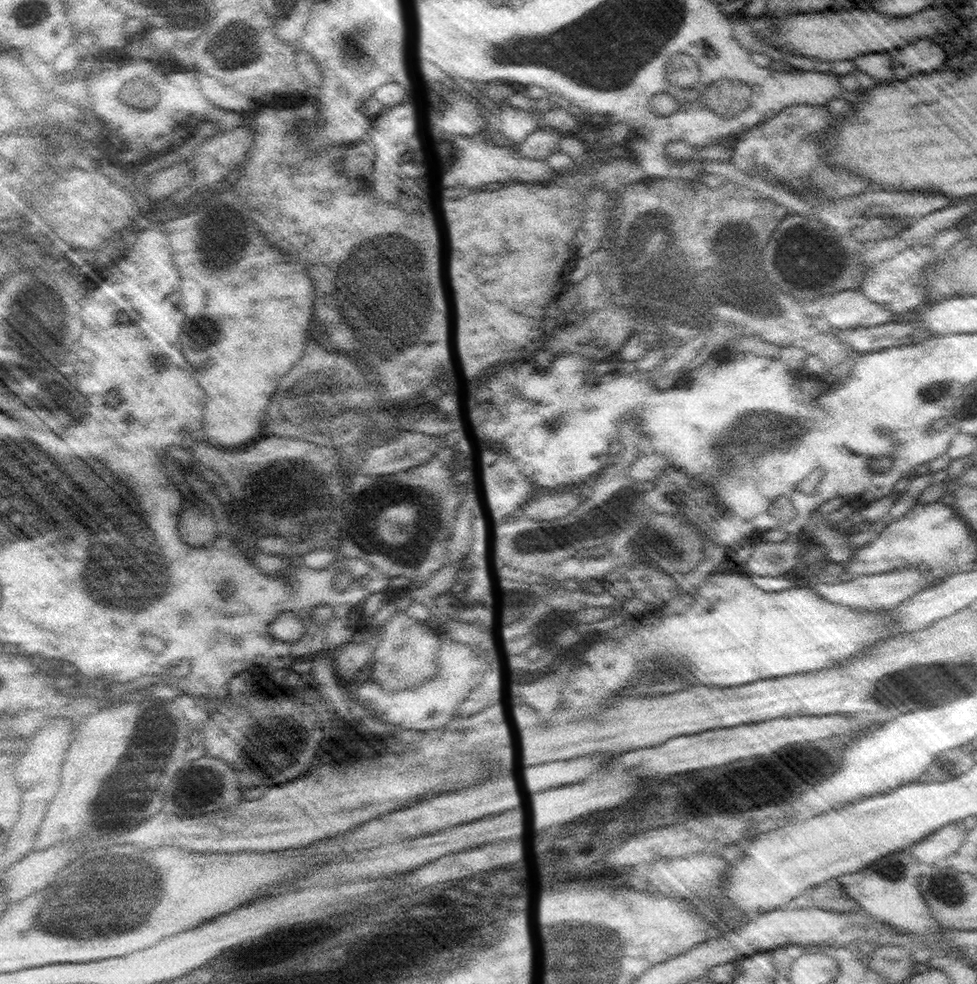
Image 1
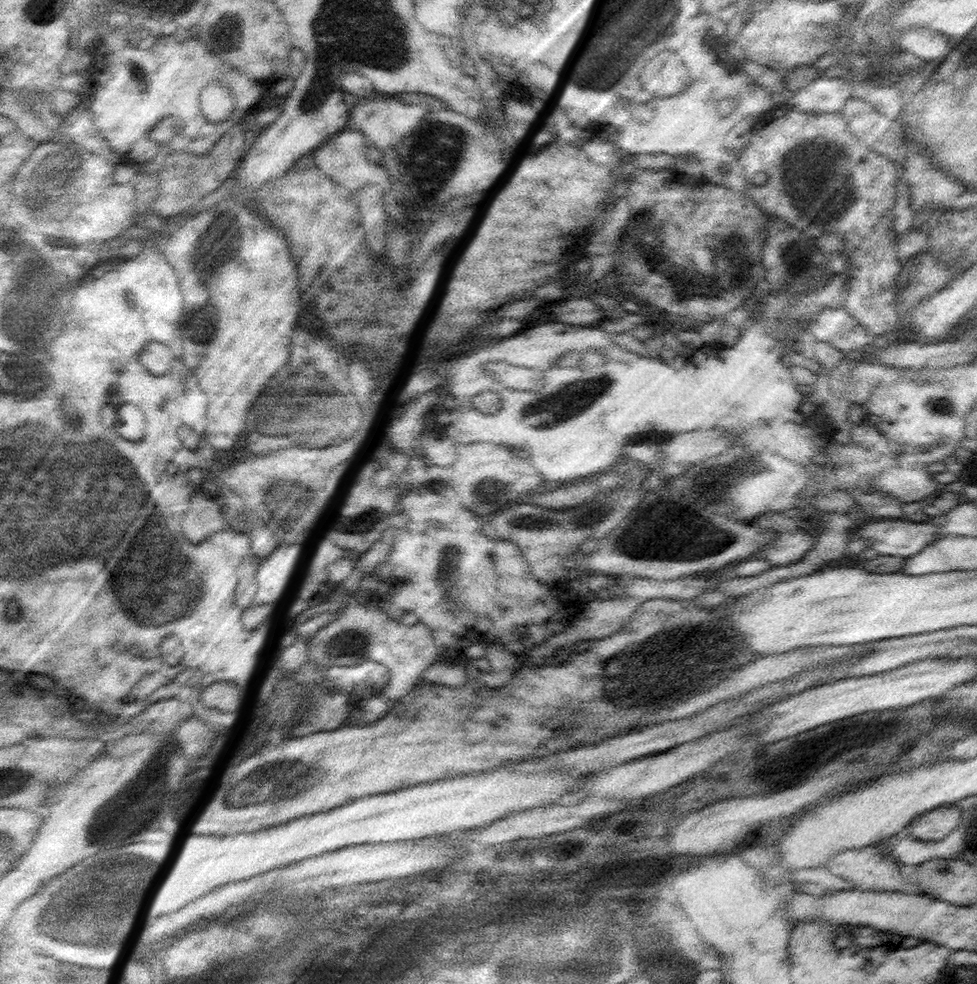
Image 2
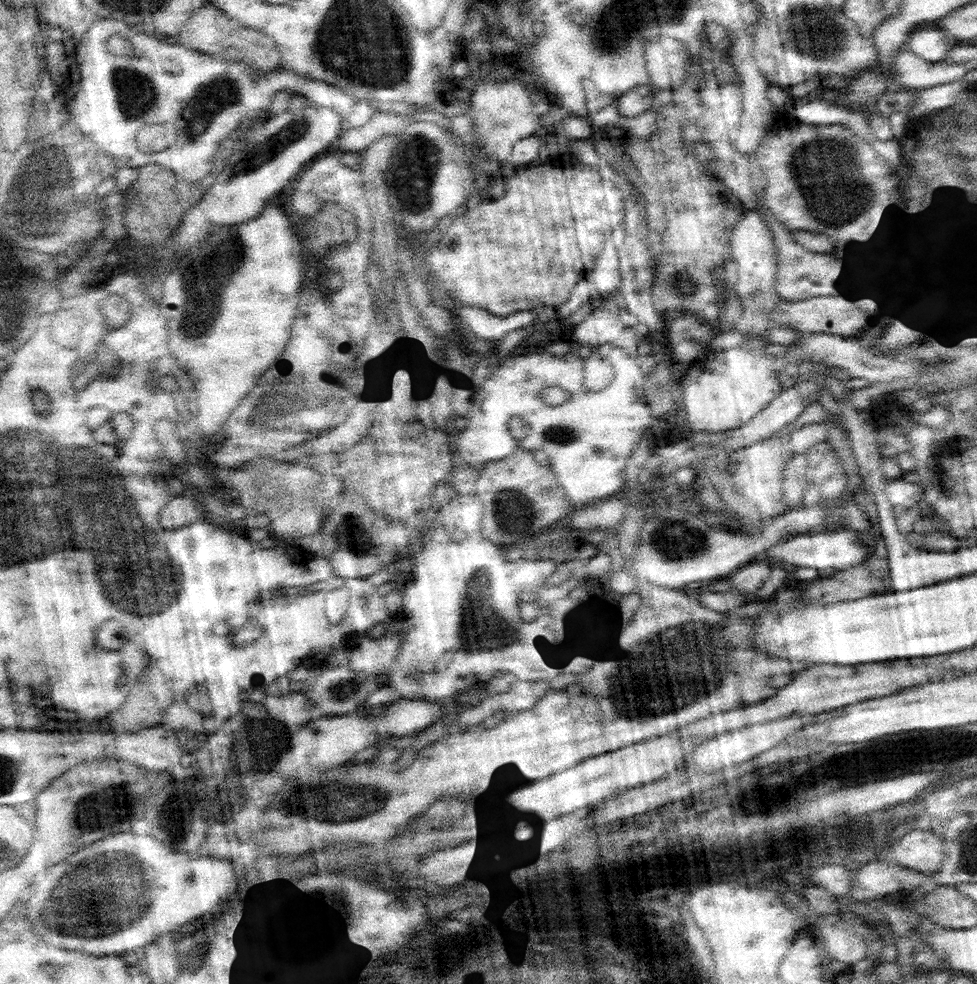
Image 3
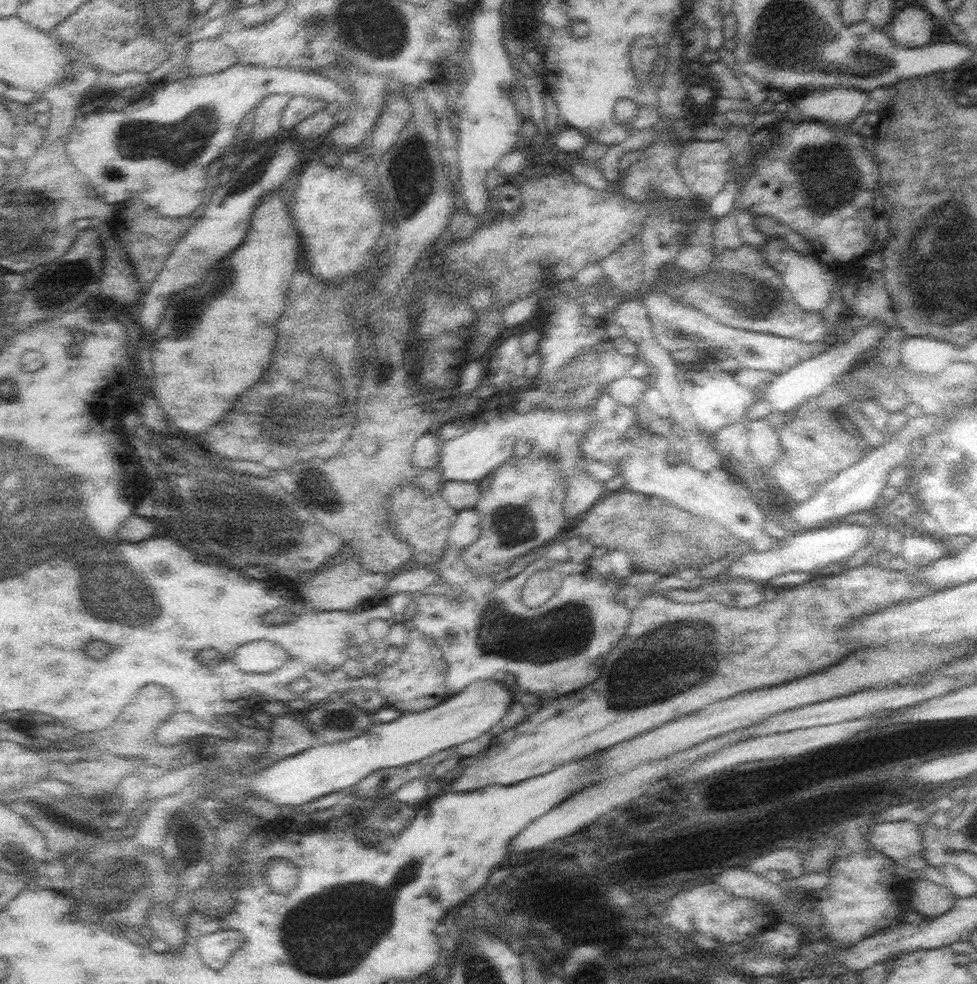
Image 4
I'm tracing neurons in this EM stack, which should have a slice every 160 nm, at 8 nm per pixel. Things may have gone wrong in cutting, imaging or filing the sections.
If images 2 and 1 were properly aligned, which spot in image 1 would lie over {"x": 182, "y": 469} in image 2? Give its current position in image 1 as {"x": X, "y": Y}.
{"x": 178, "y": 466}

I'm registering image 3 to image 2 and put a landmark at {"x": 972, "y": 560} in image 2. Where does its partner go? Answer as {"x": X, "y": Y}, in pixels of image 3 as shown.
{"x": 930, "y": 580}

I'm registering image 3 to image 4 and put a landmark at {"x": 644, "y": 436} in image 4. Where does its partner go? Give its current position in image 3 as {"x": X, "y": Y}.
{"x": 655, "y": 445}

